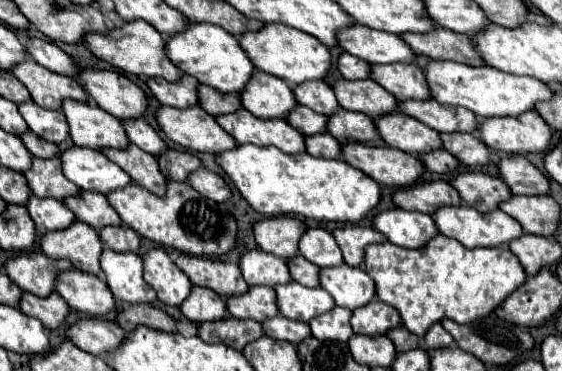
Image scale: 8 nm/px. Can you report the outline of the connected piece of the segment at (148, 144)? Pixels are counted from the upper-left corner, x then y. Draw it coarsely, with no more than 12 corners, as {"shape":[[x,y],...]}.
{"shape":[[144,119],[124,121],[130,143],[160,155],[162,137]]}

